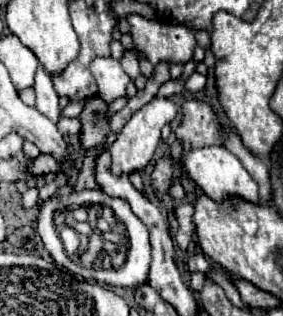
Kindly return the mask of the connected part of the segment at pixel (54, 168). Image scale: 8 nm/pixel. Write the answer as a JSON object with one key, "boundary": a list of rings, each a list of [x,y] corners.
{"boundary":[[[41,155],[37,159],[33,159],[29,171],[33,175],[49,175],[49,173],[57,173],[61,169],[61,161],[57,161],[53,155]]]}

